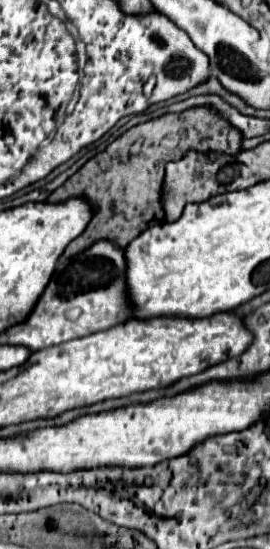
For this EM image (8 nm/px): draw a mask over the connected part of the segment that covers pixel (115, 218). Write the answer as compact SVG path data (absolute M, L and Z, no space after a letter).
M195 106L179 114L163 114L127 130L103 152L87 160L79 172L75 172L47 198L47 202L63 202L71 196L87 196L95 208L93 220L89 222L85 232L69 244L67 252L77 254L101 238L109 238L113 242L119 242L119 246L127 246L143 230L165 222L165 208L161 200L165 184L165 164L171 160L181 160L183 154L191 148L201 152L213 150L239 154L241 142L241 130L231 126L211 106Z

